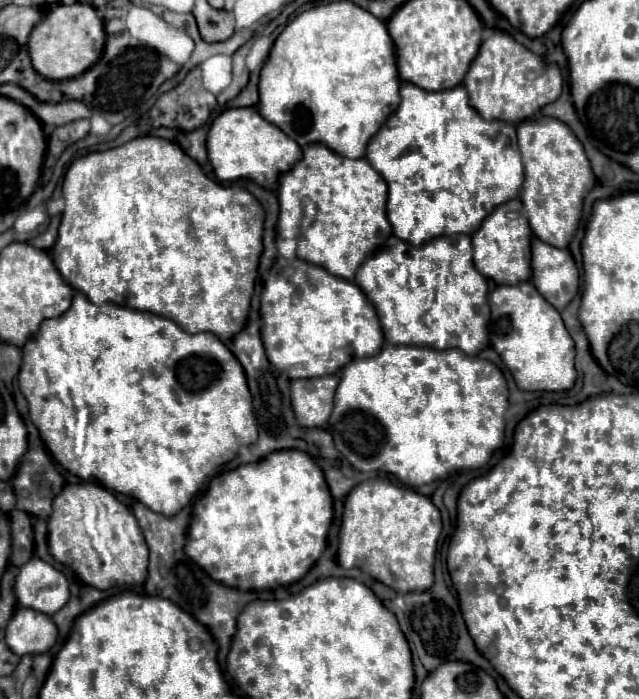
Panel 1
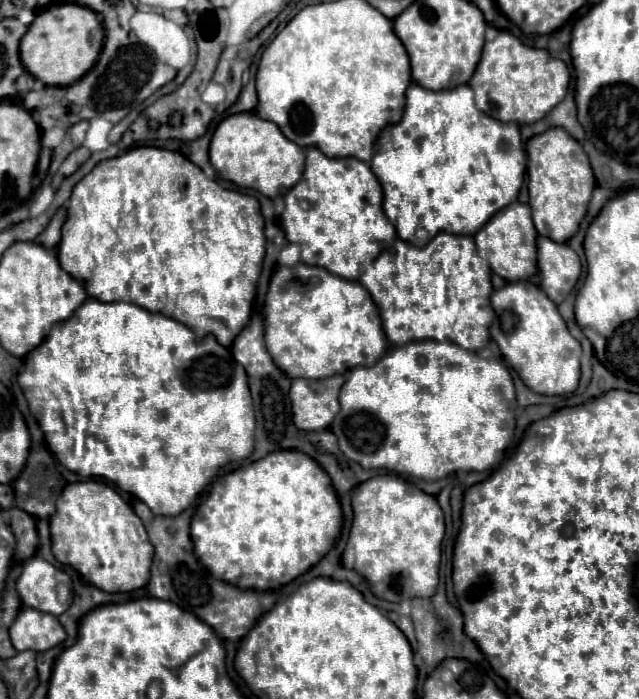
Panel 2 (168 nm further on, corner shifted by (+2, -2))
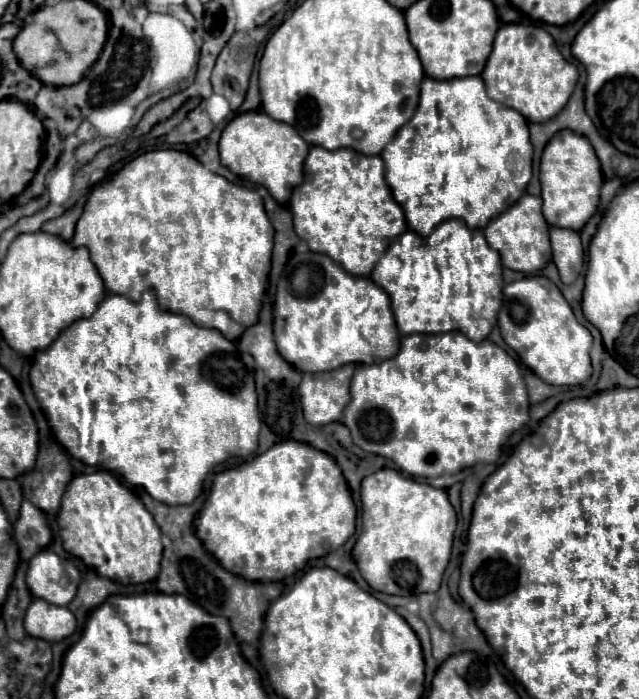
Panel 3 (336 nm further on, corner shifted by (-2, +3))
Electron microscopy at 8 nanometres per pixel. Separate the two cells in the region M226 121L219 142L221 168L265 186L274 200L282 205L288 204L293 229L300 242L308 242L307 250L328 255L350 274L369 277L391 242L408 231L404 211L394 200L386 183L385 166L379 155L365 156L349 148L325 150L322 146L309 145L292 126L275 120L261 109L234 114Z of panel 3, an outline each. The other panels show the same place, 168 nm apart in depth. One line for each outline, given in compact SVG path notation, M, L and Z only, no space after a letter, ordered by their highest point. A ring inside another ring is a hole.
M261 109L234 114L226 121L219 142L221 168L265 186L274 200L282 205L288 204L291 192L304 180L304 161L311 145L292 126L275 120Z
M311 145L304 161L304 180L291 192L288 207L293 217L293 229L300 242L308 242L307 250L328 255L355 276L371 276L372 269L391 242L409 229L404 211L394 200L386 183L382 158L379 155L365 156L349 148L325 150L322 146Z

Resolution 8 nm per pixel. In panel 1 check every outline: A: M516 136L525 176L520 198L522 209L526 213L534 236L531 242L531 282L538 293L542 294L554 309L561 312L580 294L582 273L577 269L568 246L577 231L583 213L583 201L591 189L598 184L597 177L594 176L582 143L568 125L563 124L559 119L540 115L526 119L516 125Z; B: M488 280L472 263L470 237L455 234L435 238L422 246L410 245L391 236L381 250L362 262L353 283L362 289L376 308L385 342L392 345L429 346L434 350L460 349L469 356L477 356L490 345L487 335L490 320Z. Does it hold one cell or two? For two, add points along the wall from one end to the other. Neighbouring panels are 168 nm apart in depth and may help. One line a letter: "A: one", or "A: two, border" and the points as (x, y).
A: two, border (534, 237), (540, 238), (548, 244), (556, 245), (559, 248), (567, 248)
B: one

